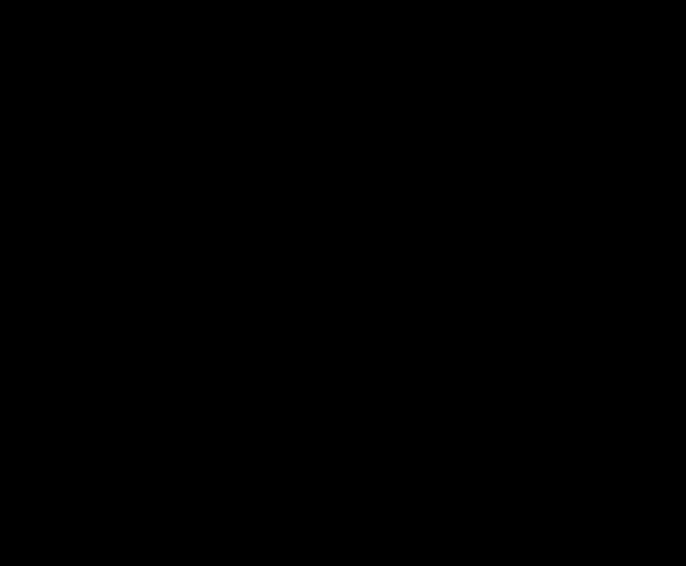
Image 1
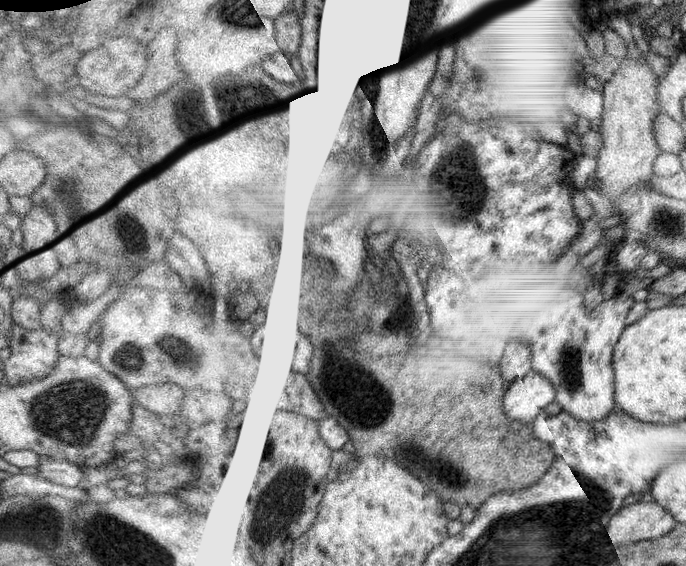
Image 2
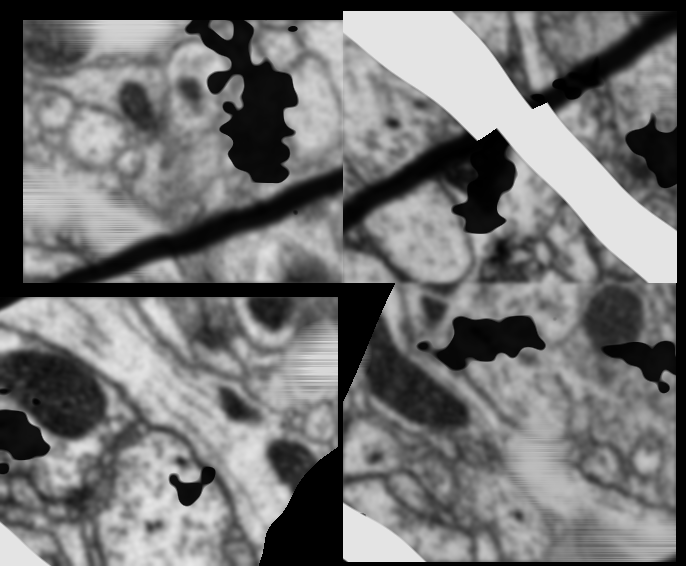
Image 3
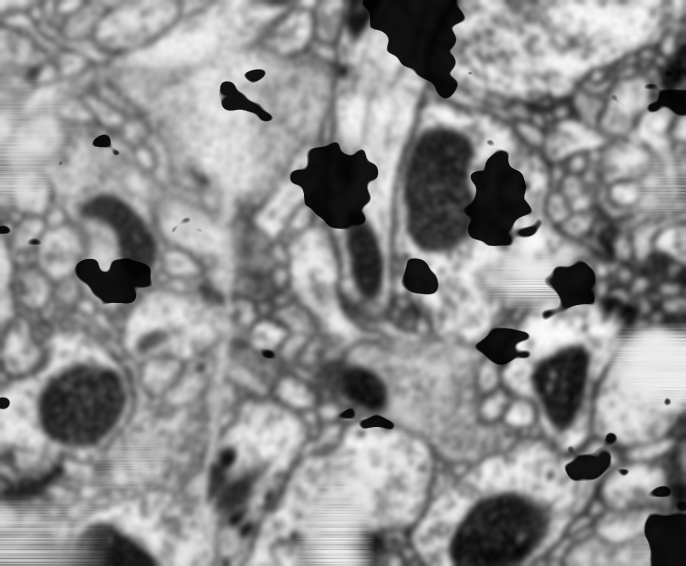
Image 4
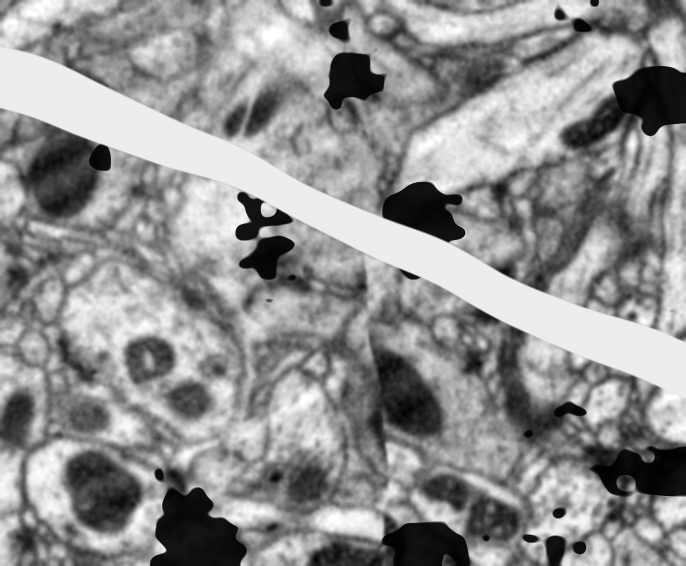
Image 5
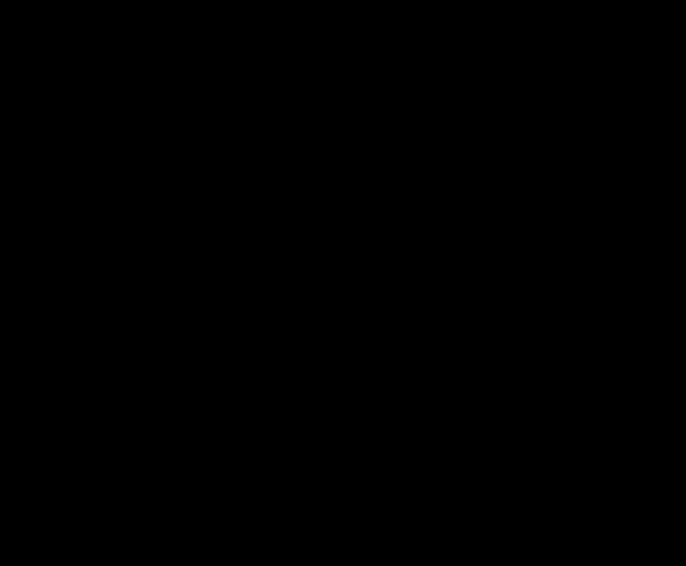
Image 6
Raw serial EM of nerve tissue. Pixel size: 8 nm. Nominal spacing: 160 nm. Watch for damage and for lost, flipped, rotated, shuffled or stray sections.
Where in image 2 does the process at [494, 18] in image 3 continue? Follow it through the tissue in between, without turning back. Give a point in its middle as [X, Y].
[543, 544]

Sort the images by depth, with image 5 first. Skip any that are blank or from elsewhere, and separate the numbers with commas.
5, 2, 4, 3

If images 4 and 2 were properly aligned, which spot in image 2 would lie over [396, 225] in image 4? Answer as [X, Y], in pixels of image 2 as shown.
[411, 239]

